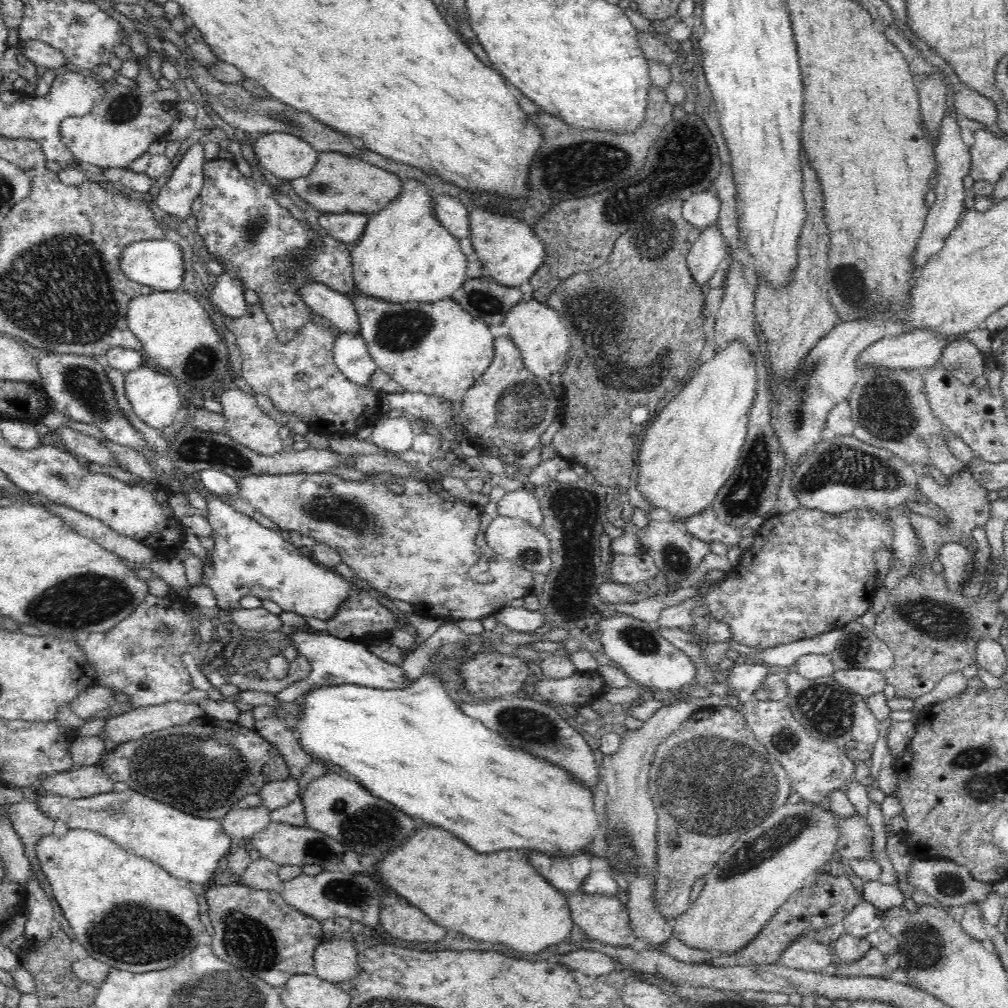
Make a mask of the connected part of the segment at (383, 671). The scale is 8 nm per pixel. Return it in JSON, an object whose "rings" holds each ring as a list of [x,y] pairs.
{"rings":[[[296,631],[292,636],[299,647],[299,653],[308,657],[312,663],[312,672],[306,681],[290,684],[289,687],[275,694],[273,713],[280,720],[287,720],[283,705],[292,703],[298,695],[305,693],[310,687],[318,685],[339,685],[342,683],[358,683],[384,690],[404,690],[414,684],[402,665],[392,664],[372,653],[368,646],[356,640],[342,640],[328,634],[315,635]]]}

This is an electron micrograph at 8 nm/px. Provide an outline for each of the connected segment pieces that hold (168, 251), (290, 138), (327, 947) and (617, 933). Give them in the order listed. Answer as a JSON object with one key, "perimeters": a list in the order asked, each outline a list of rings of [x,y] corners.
{"perimeters":[[[[177,238],[134,242],[122,256],[122,271],[132,281],[156,288],[156,291],[178,291],[184,282],[184,250]]],[[[270,132],[256,139],[255,156],[260,169],[276,181],[309,175],[316,166],[318,151],[288,132]]],[[[349,938],[326,939],[316,950],[314,974],[337,985],[349,982],[360,976],[359,956]]],[[[582,890],[570,891],[566,894],[570,914],[574,924],[586,931],[591,940],[596,940],[608,947],[630,947],[636,940],[634,927],[630,922],[627,903],[610,893],[585,893]]]]}

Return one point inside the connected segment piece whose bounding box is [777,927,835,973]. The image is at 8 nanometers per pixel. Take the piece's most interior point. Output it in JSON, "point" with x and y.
{"point":[807,952]}

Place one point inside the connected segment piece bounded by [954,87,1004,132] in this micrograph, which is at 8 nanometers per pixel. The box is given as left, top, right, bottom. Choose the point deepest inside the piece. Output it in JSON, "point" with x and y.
{"point":[970,103]}

